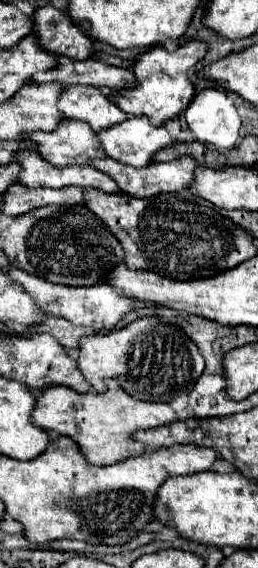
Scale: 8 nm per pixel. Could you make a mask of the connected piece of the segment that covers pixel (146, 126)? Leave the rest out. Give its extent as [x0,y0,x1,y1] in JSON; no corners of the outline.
[98,116,178,166]

